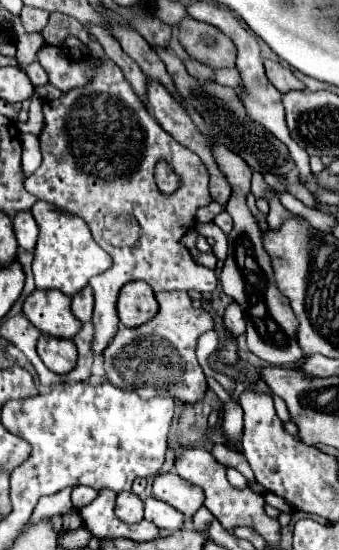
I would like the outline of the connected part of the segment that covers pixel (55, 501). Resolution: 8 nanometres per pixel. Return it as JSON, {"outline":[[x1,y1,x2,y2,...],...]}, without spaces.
{"outline":[[67,488,65,492,57,492,57,494,51,494,51,496,43,496,43,498,37,502,37,506,35,506,35,510,33,510,27,526,33,526,33,524,37,524,39,520,43,520,43,518,47,518,47,516,67,514,67,512,73,508,73,506,69,504,71,490,73,490,73,488]]}

